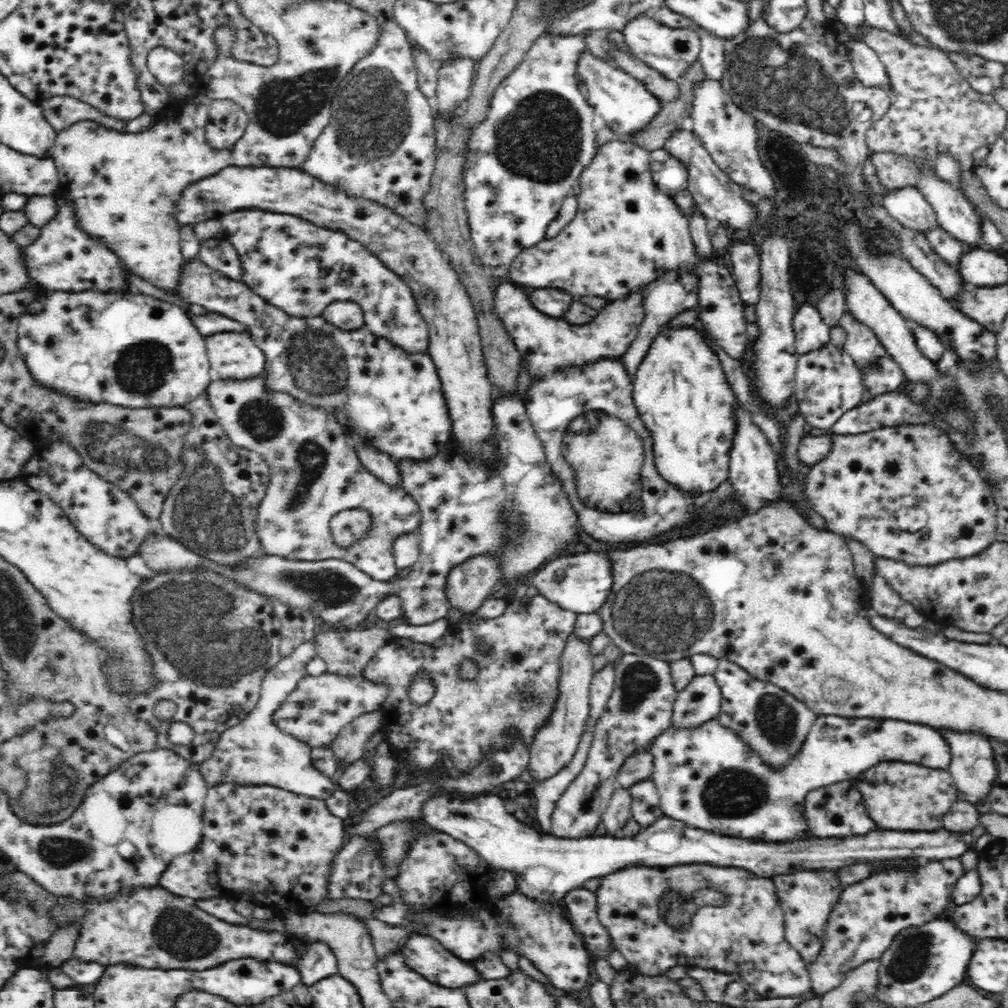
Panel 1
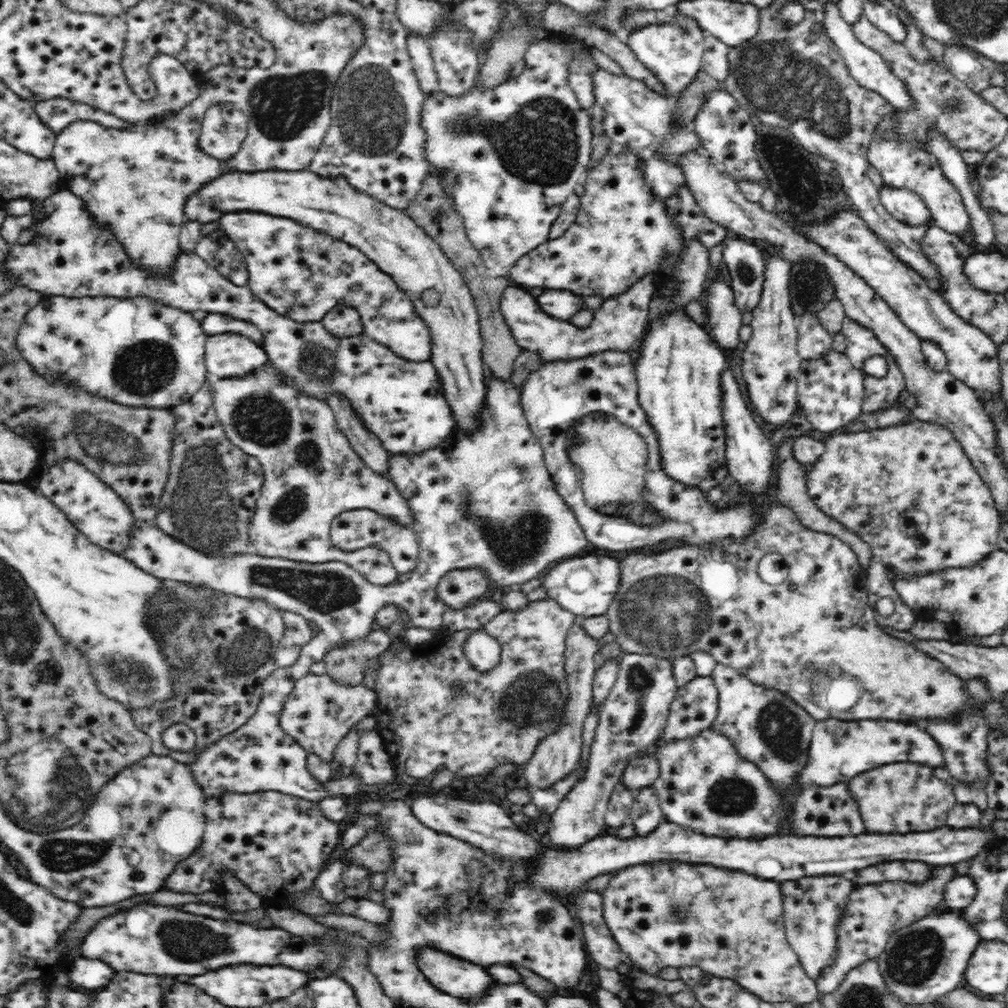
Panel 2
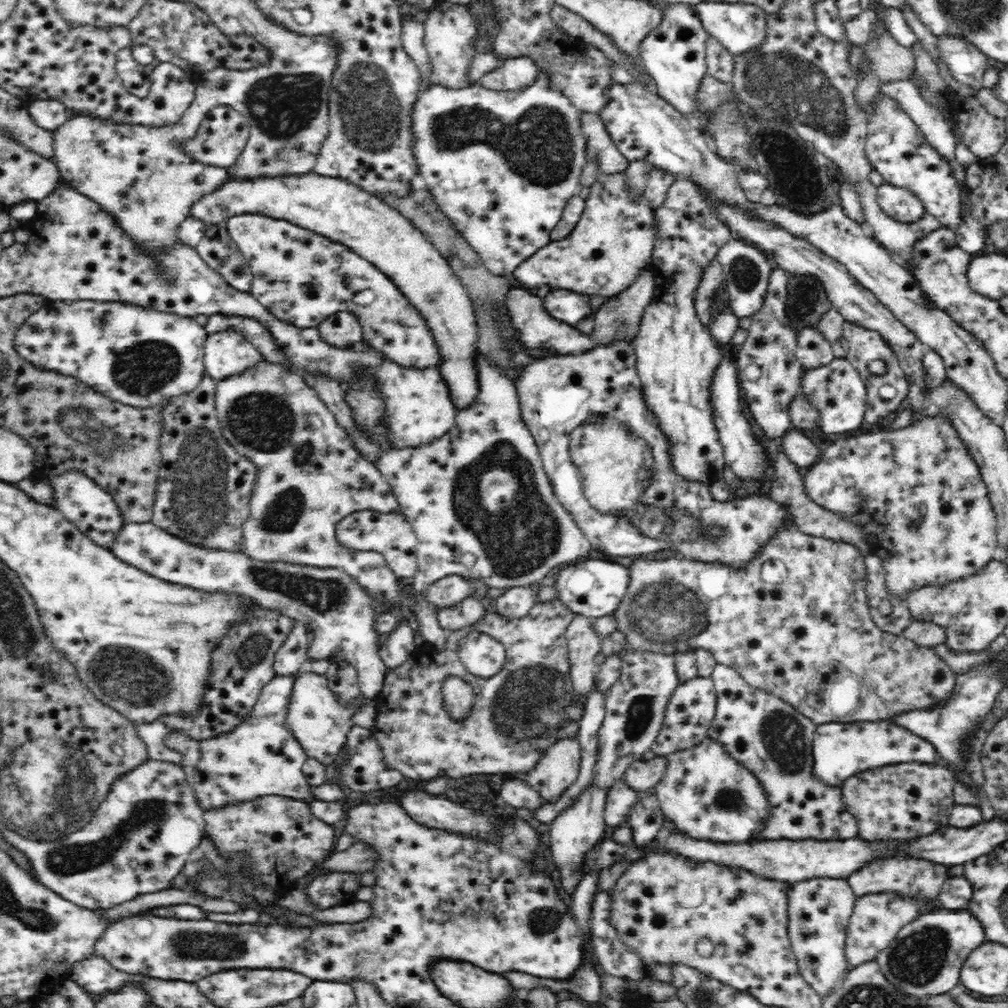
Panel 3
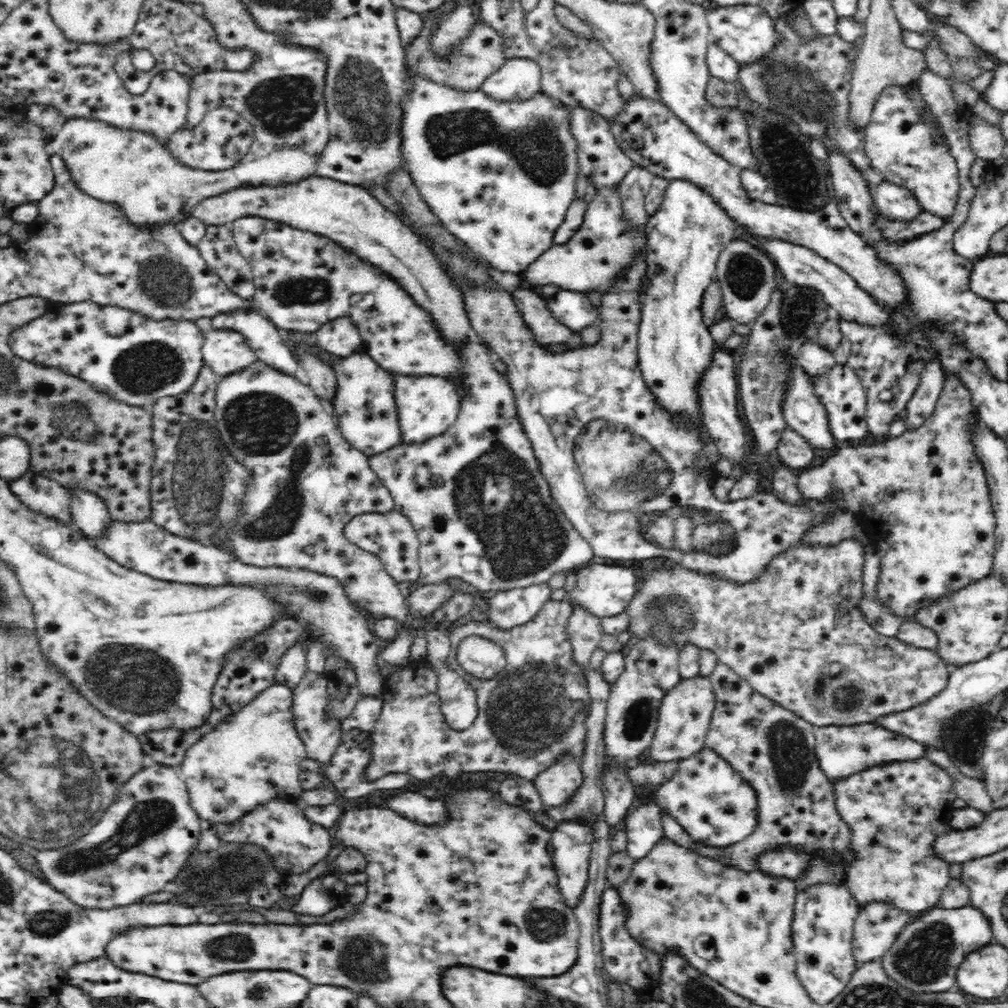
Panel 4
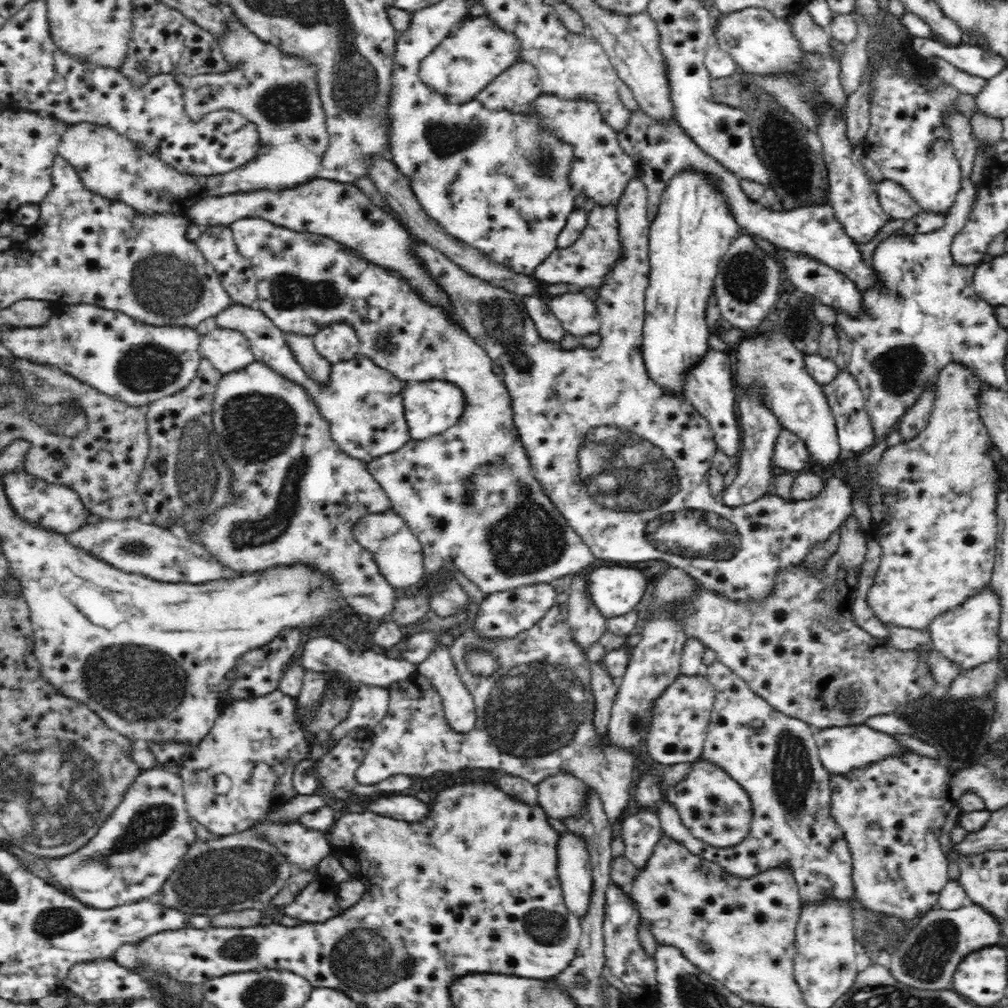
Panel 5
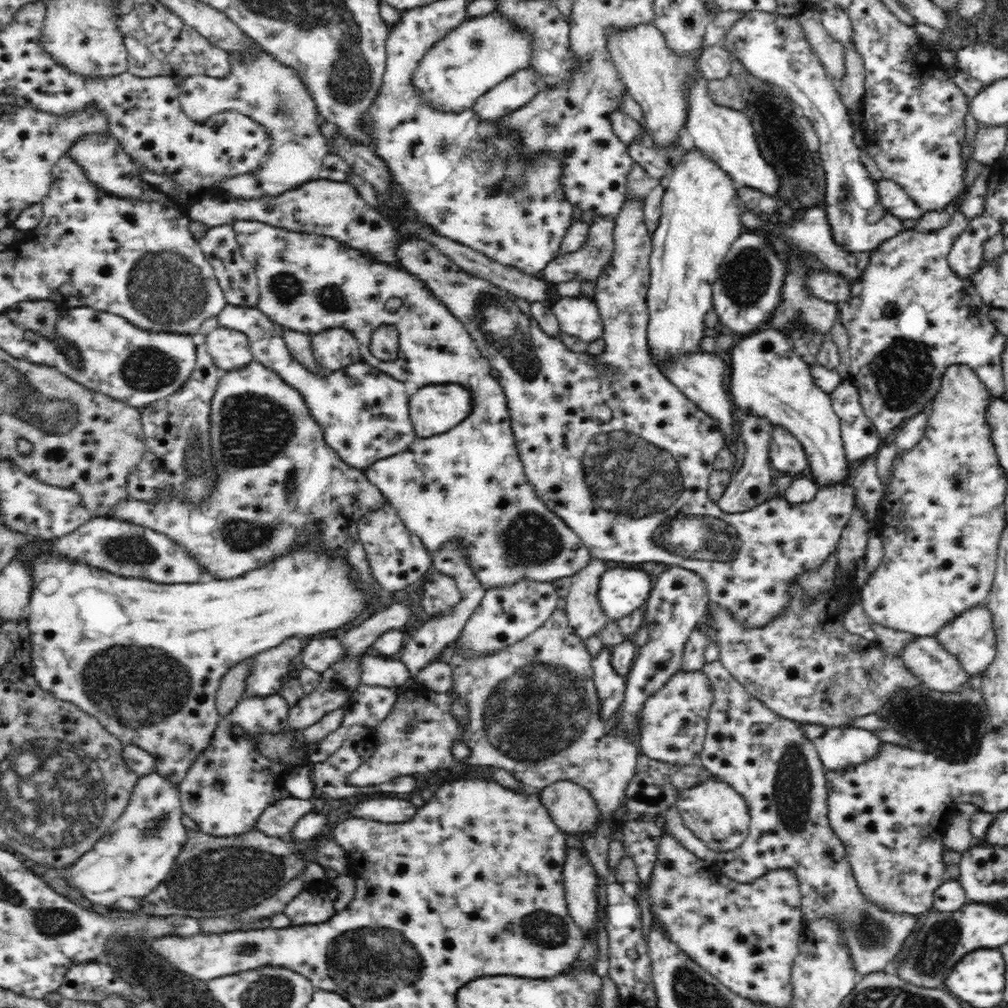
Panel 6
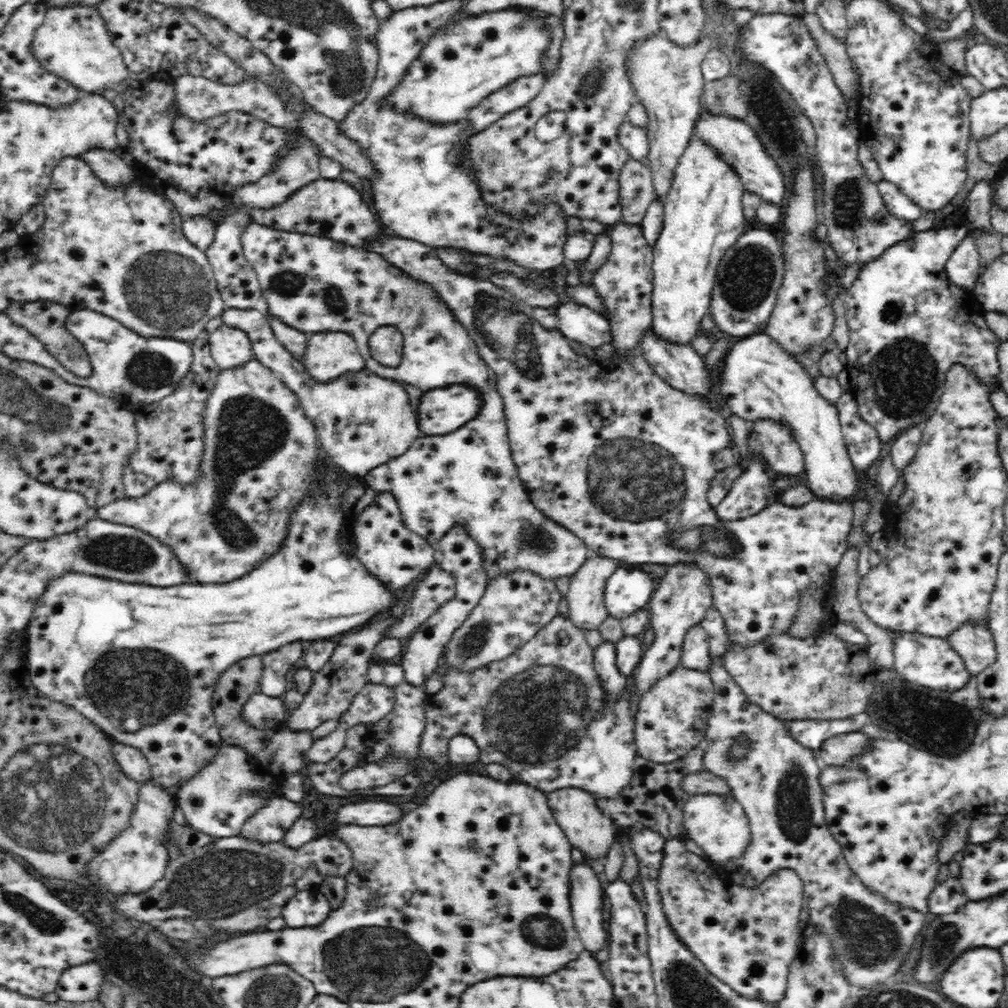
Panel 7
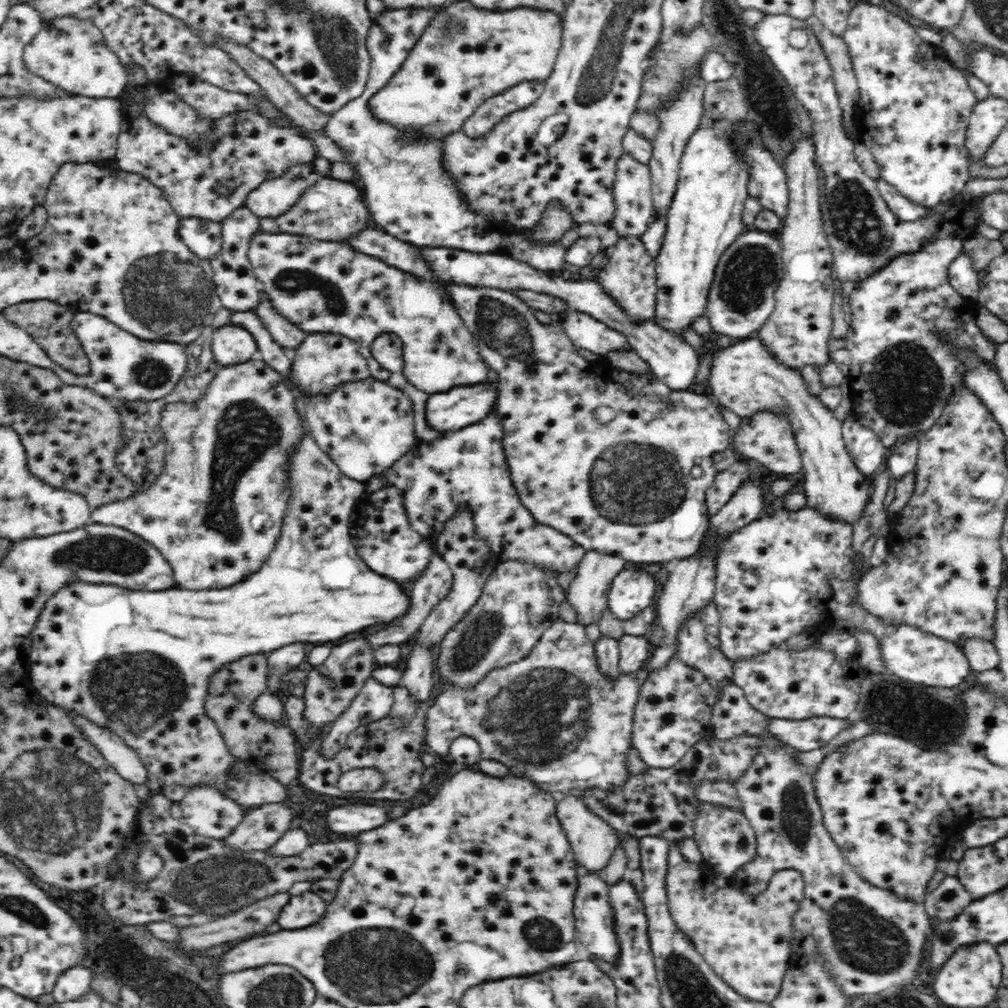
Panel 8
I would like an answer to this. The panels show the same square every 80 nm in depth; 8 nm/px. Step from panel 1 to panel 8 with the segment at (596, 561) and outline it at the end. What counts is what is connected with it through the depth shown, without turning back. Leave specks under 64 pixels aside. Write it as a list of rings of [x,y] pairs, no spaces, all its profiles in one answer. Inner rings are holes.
[[[622,570],[612,581],[607,593],[607,607],[620,621],[634,618],[650,605],[660,593],[660,582],[652,573],[642,570]]]

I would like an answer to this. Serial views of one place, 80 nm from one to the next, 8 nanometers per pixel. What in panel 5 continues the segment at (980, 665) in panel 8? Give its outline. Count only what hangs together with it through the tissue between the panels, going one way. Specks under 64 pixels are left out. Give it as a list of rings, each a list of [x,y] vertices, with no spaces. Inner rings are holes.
[[[986,588],[978,596],[971,596],[962,604],[942,612],[929,626],[931,642],[936,651],[958,667],[971,669],[994,660],[998,655],[1000,639],[998,639],[998,622],[1001,620],[1001,604],[998,593]]]

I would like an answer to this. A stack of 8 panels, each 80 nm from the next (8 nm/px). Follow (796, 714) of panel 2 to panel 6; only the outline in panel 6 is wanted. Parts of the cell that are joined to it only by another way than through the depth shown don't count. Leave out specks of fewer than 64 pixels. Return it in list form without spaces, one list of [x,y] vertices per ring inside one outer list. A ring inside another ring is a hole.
[[[719,661],[706,663],[702,670],[713,687],[714,702],[709,710],[707,735],[702,750],[698,754],[698,764],[711,774],[726,781],[743,798],[749,809],[750,823],[748,838],[730,852],[714,852],[700,841],[683,824],[679,811],[668,808],[666,812],[667,833],[680,841],[680,844],[693,852],[701,860],[713,861],[728,879],[746,884],[777,869],[791,869],[798,878],[801,890],[801,909],[803,922],[809,923],[821,918],[830,919],[837,924],[842,934],[844,947],[848,949],[852,967],[857,976],[885,973],[889,964],[894,966],[902,945],[915,932],[918,915],[892,912],[875,906],[864,898],[857,880],[851,870],[842,841],[836,837],[829,824],[827,798],[829,785],[824,778],[823,764],[820,762],[814,743],[805,736],[803,724],[778,716],[770,711],[762,701],[754,699],[746,691],[741,681],[737,681],[729,670]]]

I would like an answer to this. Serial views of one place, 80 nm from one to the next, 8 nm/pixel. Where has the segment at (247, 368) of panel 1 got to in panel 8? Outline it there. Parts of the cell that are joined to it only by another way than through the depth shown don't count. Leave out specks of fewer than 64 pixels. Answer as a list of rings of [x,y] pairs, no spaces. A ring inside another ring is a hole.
[[[233,324],[215,330],[211,348],[215,359],[224,367],[258,357],[254,335]]]

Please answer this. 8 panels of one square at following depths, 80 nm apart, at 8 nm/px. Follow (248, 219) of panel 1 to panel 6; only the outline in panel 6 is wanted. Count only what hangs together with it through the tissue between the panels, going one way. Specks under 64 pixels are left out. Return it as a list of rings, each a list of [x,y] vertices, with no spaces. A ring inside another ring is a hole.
[[[237,220],[233,222],[236,238],[239,244],[239,250],[244,258],[256,271],[259,282],[259,301],[256,307],[263,314],[271,317],[271,321],[278,328],[285,331],[295,331],[306,335],[317,334],[332,328],[344,328],[354,335],[359,345],[361,358],[369,365],[373,365],[379,372],[384,372],[395,380],[405,382],[413,382],[418,388],[424,388],[427,385],[434,384],[460,384],[466,391],[470,391],[472,398],[470,399],[470,412],[460,424],[455,425],[448,432],[441,435],[429,436],[428,438],[416,437],[413,444],[403,452],[396,453],[394,456],[387,457],[384,460],[378,460],[364,469],[366,479],[370,481],[385,498],[391,502],[396,508],[400,520],[406,525],[406,528],[413,532],[416,536],[420,536],[421,541],[431,554],[442,548],[450,538],[456,538],[467,548],[469,554],[469,563],[475,570],[475,575],[482,583],[485,590],[490,588],[498,588],[516,584],[521,580],[531,580],[531,582],[551,582],[557,578],[571,577],[586,566],[592,559],[589,548],[582,542],[582,539],[570,528],[560,517],[556,516],[549,507],[537,496],[537,491],[529,483],[525,477],[525,468],[522,467],[521,456],[517,452],[517,446],[514,443],[513,429],[510,428],[510,413],[508,405],[506,405],[506,393],[501,391],[499,382],[492,378],[492,368],[489,360],[482,356],[478,346],[474,344],[471,335],[466,328],[454,317],[449,308],[444,305],[433,292],[414,275],[405,271],[403,268],[389,264],[388,262],[380,263],[375,260],[369,253],[350,248],[346,244],[338,242],[336,239],[320,236],[315,234],[306,234],[292,232],[283,228],[276,228],[274,225],[264,224],[262,221],[253,220]],[[391,326],[399,333],[399,356],[394,361],[381,361],[373,356],[369,350],[371,336],[379,327]]]

